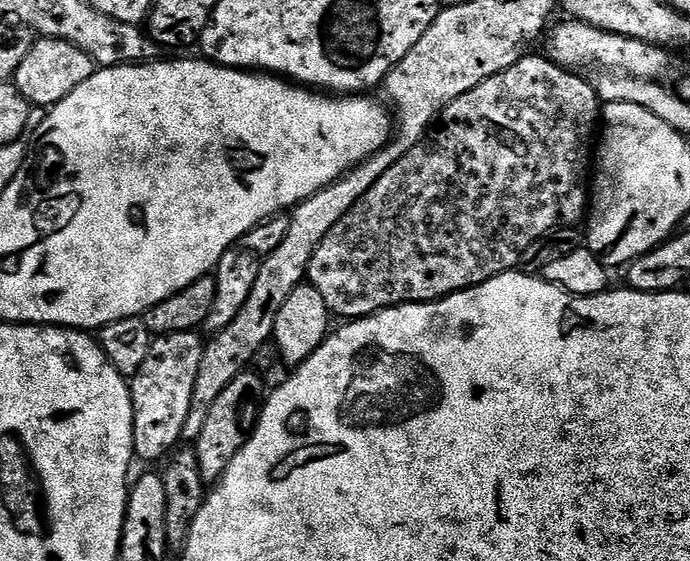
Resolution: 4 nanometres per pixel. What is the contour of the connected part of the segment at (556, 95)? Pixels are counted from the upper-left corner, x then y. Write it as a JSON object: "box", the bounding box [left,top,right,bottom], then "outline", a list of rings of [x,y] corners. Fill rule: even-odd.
{"box":[306,54,602,321],"outline":[[[525,54],[517,64],[510,66],[506,70],[502,70],[502,74],[494,74],[494,78],[486,78],[486,82],[482,82],[478,86],[474,86],[474,90],[462,94],[462,98],[454,98],[454,102],[450,102],[450,106],[446,106],[444,111],[440,113],[435,127],[429,131],[424,139],[418,142],[418,146],[414,146],[414,150],[410,150],[410,154],[398,158],[398,162],[394,162],[394,166],[390,166],[390,170],[386,170],[386,174],[382,174],[382,178],[378,178],[378,182],[374,182],[374,186],[370,186],[370,190],[366,190],[366,194],[362,194],[362,198],[358,198],[358,202],[354,202],[354,206],[344,215],[342,222],[338,222],[338,226],[334,226],[334,230],[330,230],[330,234],[326,234],[326,238],[322,238],[318,250],[314,250],[314,258],[310,258],[306,280],[307,283],[314,286],[314,290],[318,290],[318,294],[322,294],[322,302],[326,302],[329,313],[333,317],[344,316],[340,318],[343,318],[345,321],[361,320],[364,316],[374,316],[378,312],[385,312],[387,308],[396,308],[399,304],[426,304],[443,300],[445,296],[452,296],[456,292],[465,292],[468,288],[476,288],[480,284],[485,284],[486,281],[494,279],[495,276],[502,276],[505,272],[513,271],[519,265],[525,250],[538,238],[545,236],[547,232],[552,232],[556,228],[563,228],[565,226],[579,225],[585,219],[586,213],[589,210],[590,199],[590,161],[594,156],[594,140],[592,144],[592,135],[595,132],[597,135],[598,125],[602,120],[602,101],[595,87],[591,83],[587,84],[580,77],[583,75],[566,68],[561,68],[560,65],[549,60],[547,55],[532,55]]]}

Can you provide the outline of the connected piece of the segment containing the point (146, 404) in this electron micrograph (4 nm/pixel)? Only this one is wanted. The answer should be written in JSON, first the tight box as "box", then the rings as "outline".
{"box":[131,331,205,461],"outline":[[[195,331],[155,337],[146,362],[131,377],[132,451],[137,461],[163,461],[181,443],[186,414],[190,414],[190,398],[194,398],[198,366],[202,366],[205,341],[200,336]]]}

